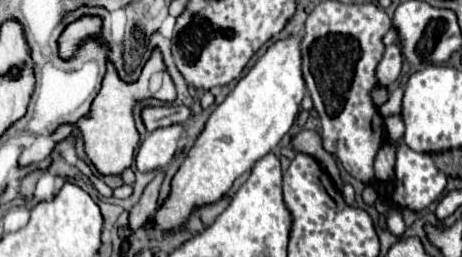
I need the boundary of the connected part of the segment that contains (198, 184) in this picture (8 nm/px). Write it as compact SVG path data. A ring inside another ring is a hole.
M289 37L271 45L255 67L235 85L227 99L211 113L193 149L173 175L171 191L155 209L151 225L157 227L157 231L177 231L177 227L189 219L193 207L219 201L239 175L251 171L261 157L277 147L281 137L291 129L303 95L305 81L301 77L299 39Z

